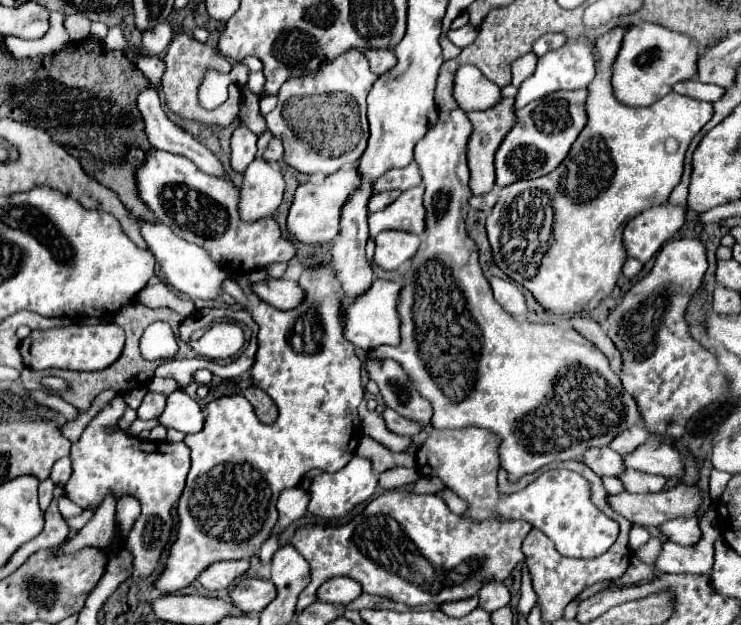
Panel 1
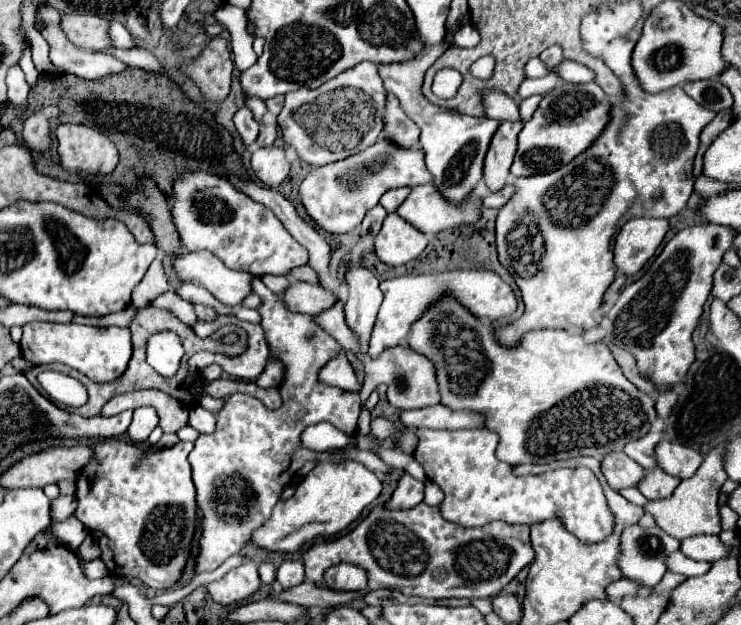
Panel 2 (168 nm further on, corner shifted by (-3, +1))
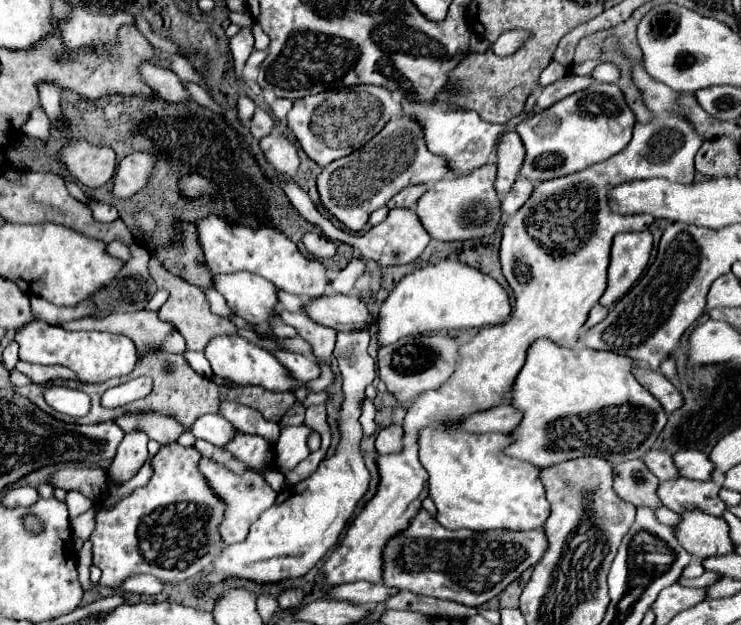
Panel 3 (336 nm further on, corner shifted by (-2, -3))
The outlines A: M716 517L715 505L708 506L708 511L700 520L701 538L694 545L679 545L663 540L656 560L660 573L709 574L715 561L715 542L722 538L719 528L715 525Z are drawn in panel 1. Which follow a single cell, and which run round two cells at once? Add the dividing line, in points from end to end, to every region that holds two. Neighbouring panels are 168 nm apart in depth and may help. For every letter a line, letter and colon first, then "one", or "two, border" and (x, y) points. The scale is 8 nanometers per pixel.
A: one

